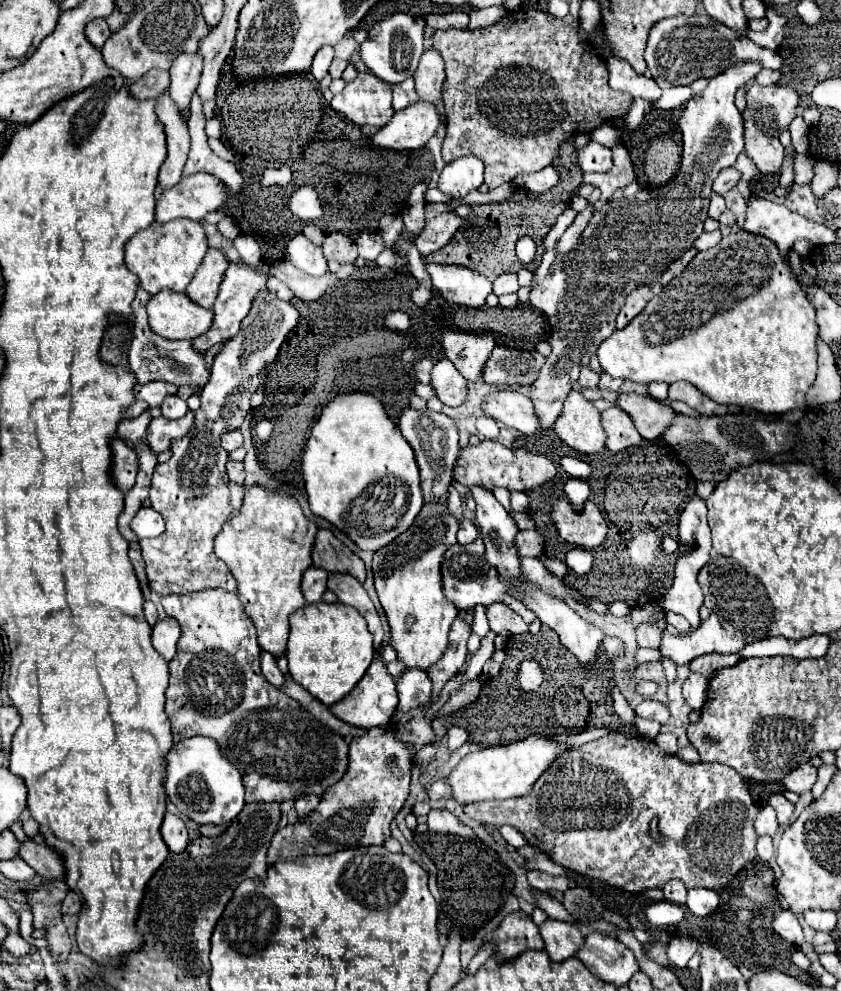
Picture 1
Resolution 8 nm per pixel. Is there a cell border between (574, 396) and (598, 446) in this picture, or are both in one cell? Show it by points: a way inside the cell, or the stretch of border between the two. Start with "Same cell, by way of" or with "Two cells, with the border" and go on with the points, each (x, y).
Same cell, by way of (581, 422)

